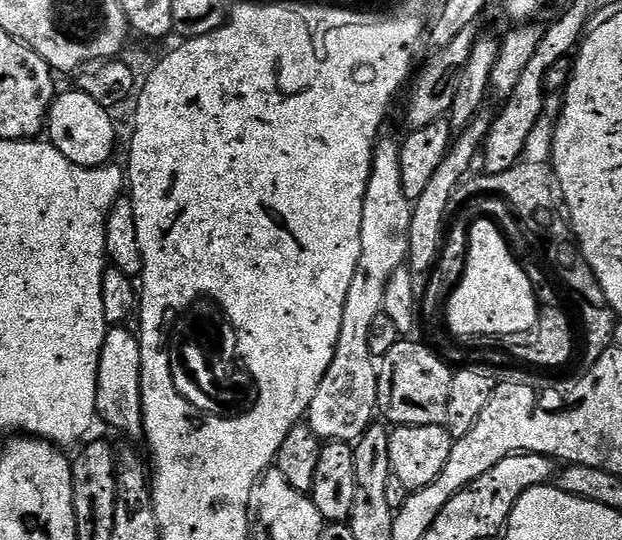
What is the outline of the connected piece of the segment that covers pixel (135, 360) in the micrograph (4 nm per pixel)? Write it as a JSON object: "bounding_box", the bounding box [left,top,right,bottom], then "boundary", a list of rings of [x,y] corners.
{"bounding_box":[96,325,144,438],"boundary":[[[113,325],[105,332],[103,349],[100,351],[99,377],[96,387],[96,409],[98,418],[109,426],[131,437],[140,438],[144,432],[142,415],[142,349],[136,330],[128,331],[125,325]]]}

